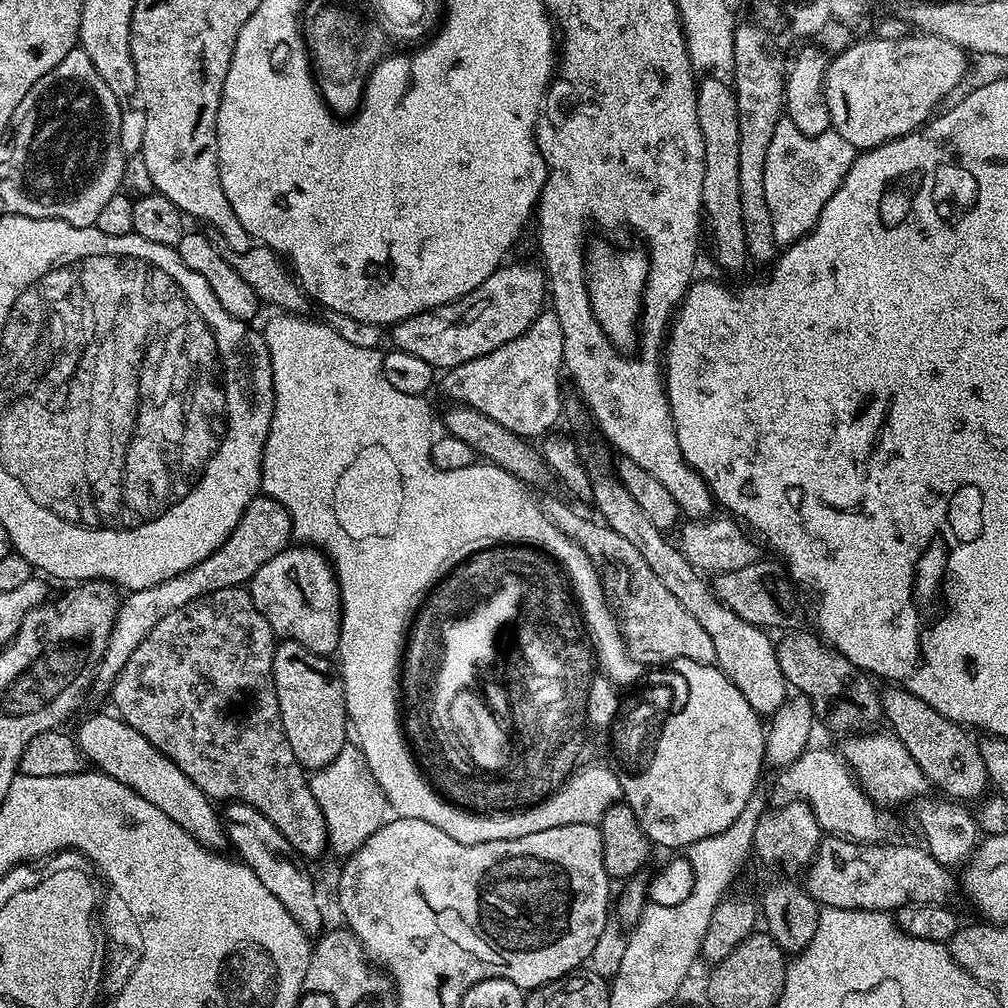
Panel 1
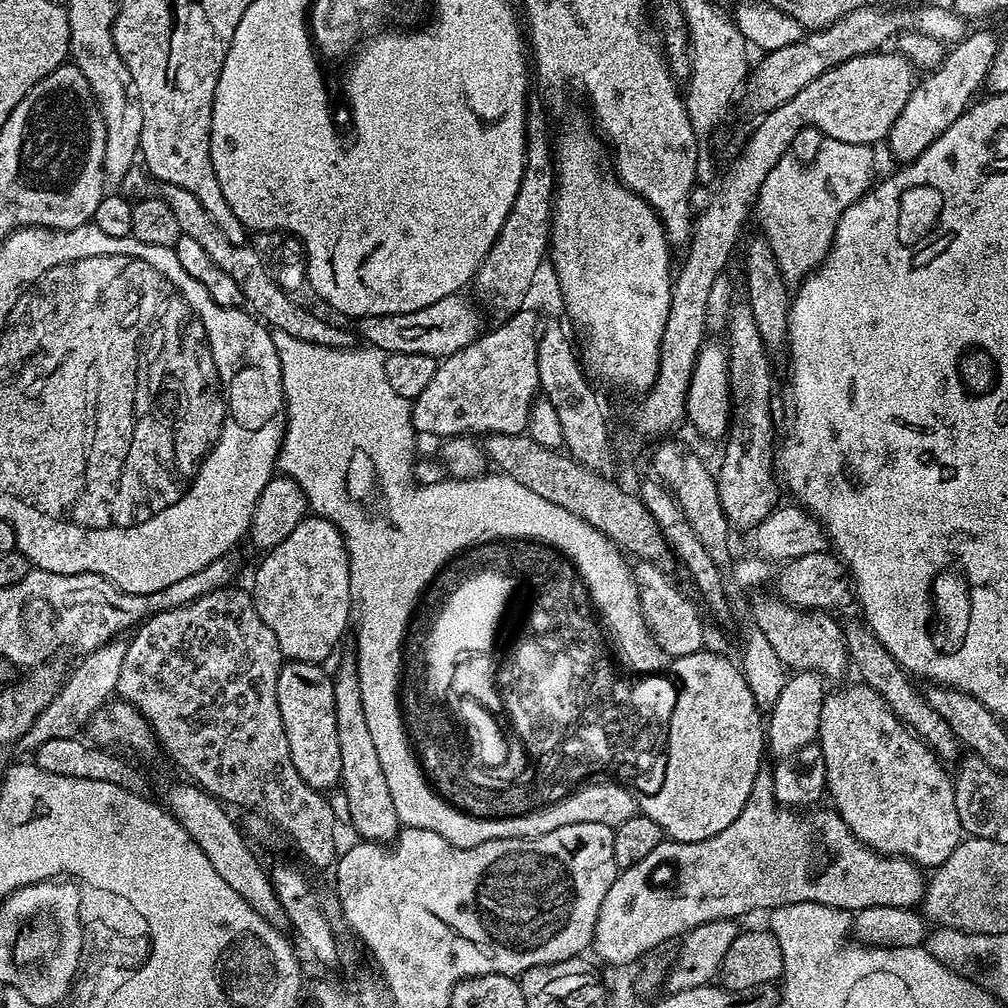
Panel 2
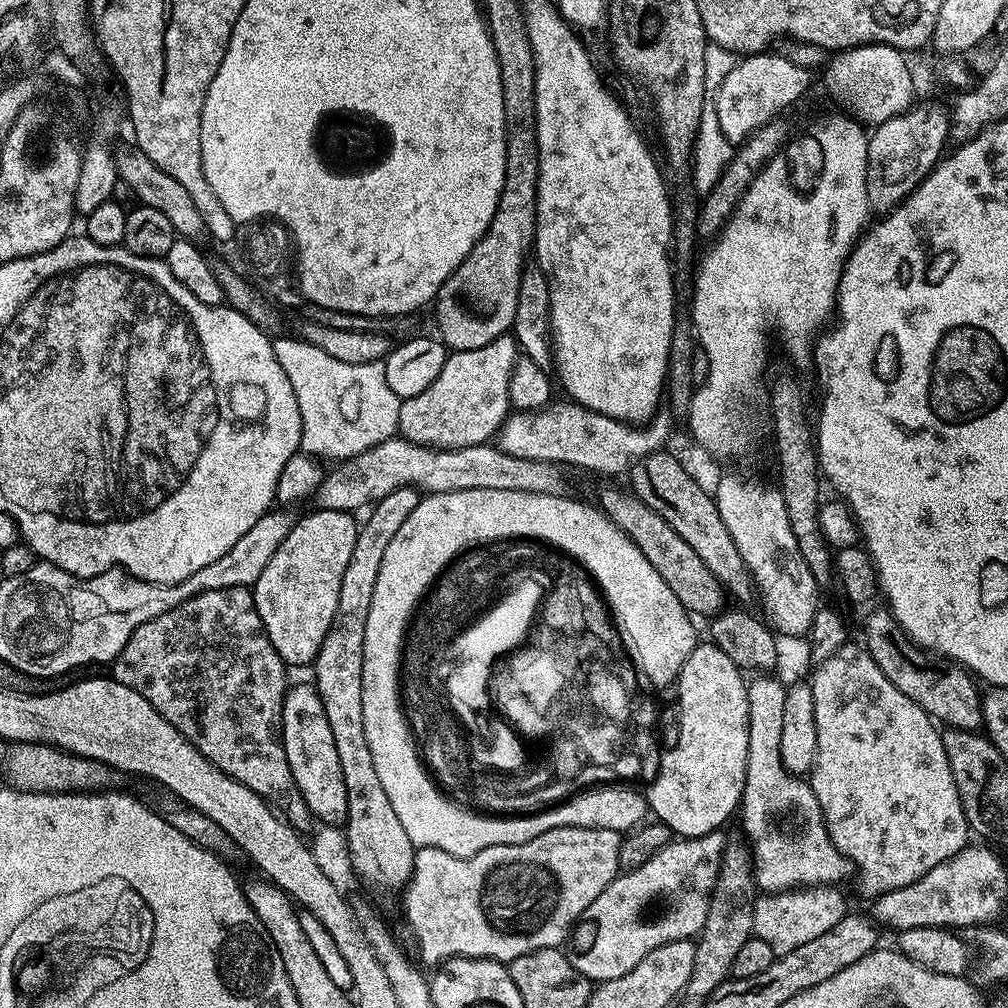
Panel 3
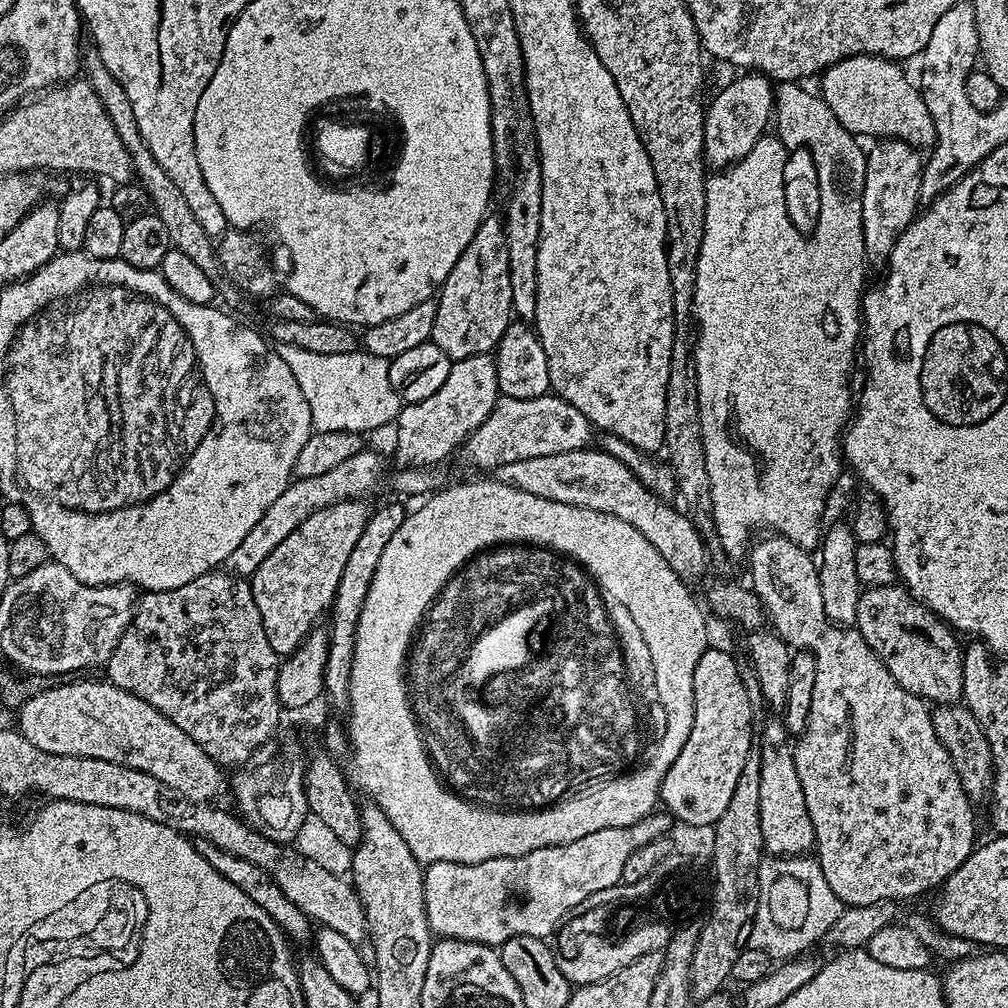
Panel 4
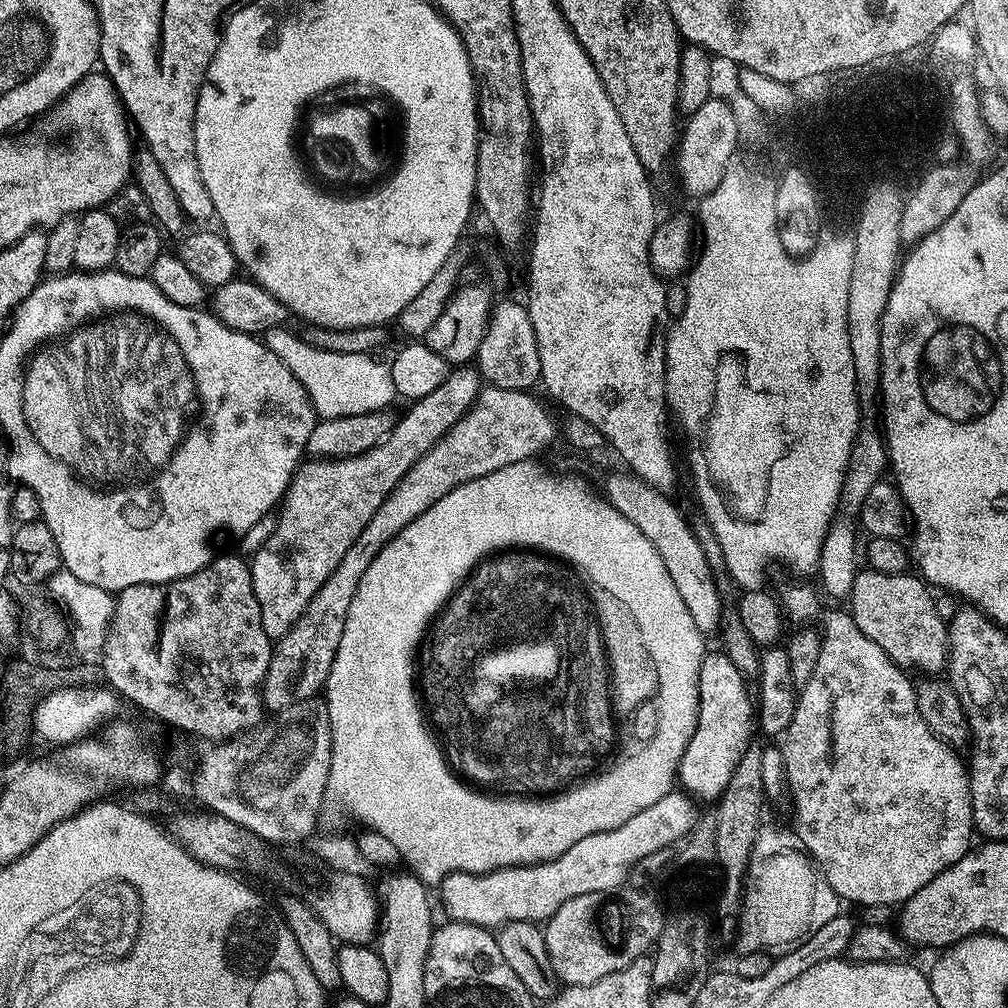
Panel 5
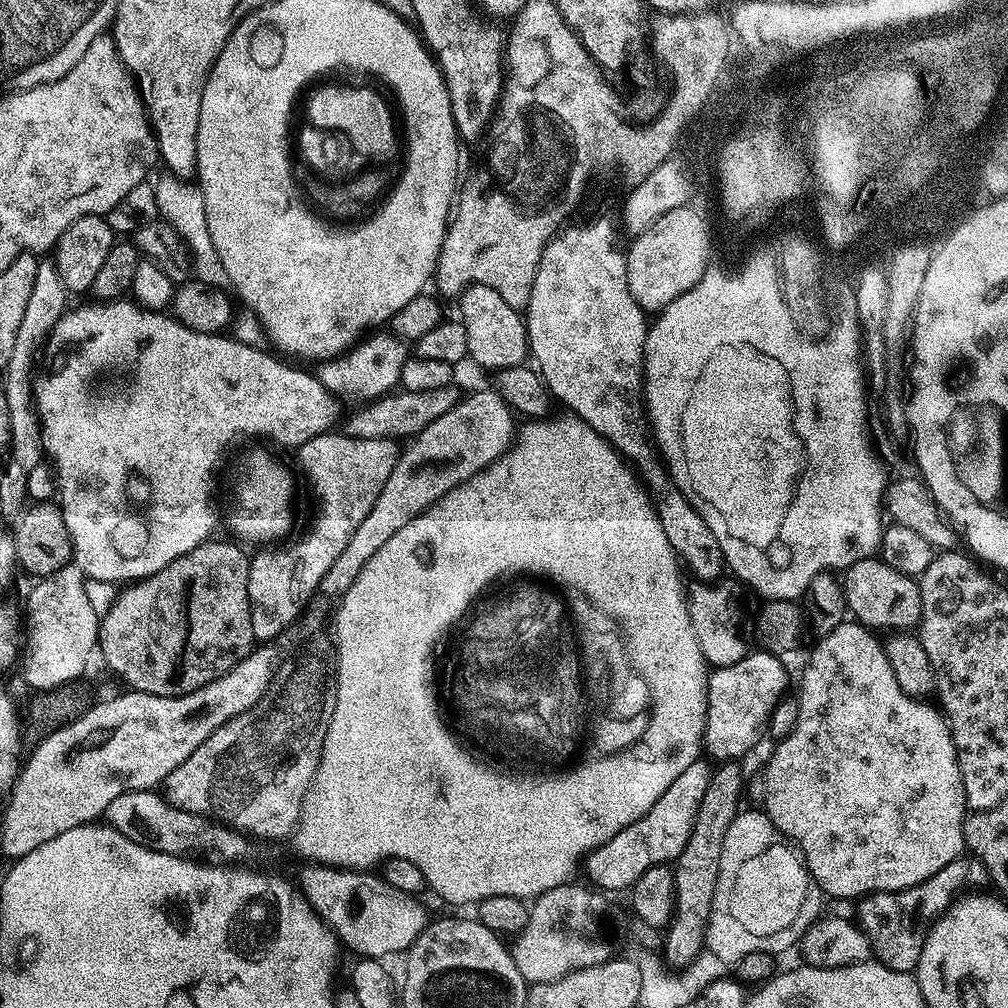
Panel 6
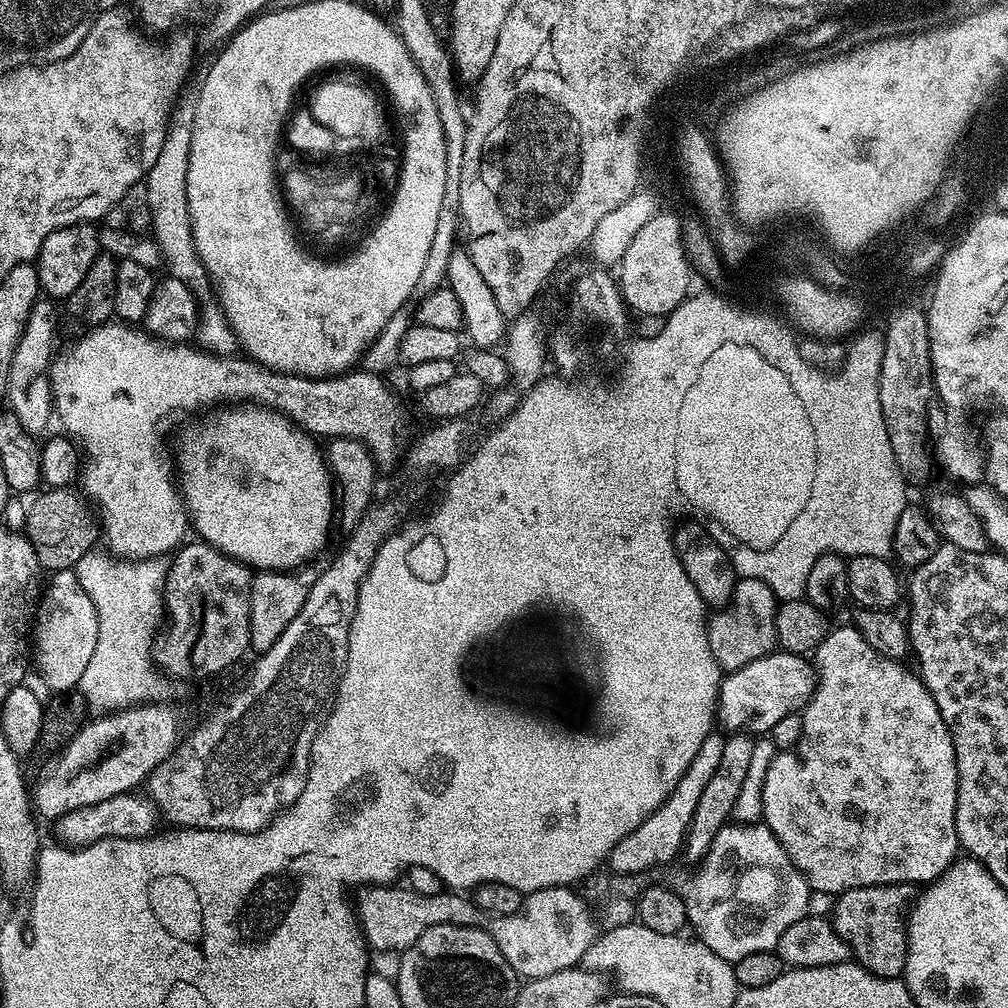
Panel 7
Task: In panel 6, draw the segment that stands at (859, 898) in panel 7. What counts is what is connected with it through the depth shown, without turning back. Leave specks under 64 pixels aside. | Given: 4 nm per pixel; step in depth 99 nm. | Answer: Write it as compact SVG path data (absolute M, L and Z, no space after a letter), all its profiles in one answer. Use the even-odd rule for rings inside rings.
M961 854L950 866L942 866L926 882L910 886L901 892L873 892L859 901L859 927L867 934L875 959L896 972L915 973L918 958L922 958L922 946L928 936L928 929L941 914L948 911L950 902L955 901L965 890L972 890L975 884L989 879L981 860L968 854ZM966 888L966 889L963 889ZM912 908L912 916L908 913Z

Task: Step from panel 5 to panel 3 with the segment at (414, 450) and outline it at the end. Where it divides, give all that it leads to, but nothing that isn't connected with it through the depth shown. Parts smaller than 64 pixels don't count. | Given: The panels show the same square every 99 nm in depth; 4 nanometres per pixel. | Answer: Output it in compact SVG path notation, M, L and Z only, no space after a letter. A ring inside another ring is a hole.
M505 334L478 350L449 351L442 374L414 398L400 402L399 435L427 448L461 448L489 443L510 415L512 375L516 373L516 337ZM315 510L293 523L290 534L274 550L274 558L251 589L262 626L282 662L289 669L311 665L334 620L342 576L350 563L358 531L351 512Z

